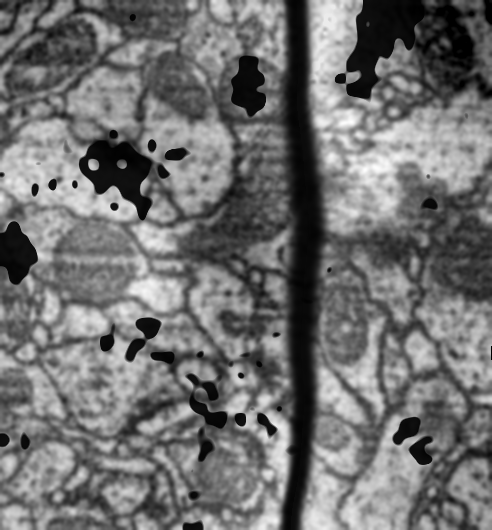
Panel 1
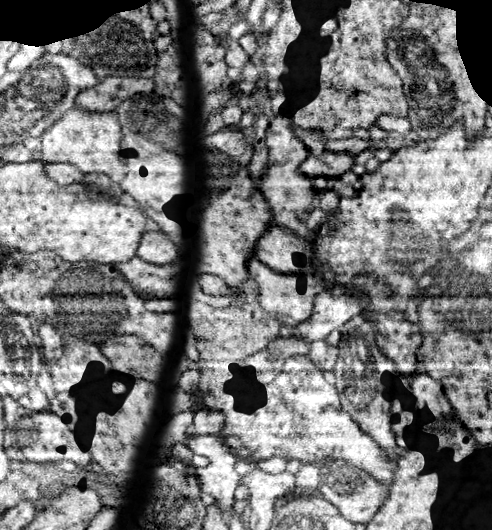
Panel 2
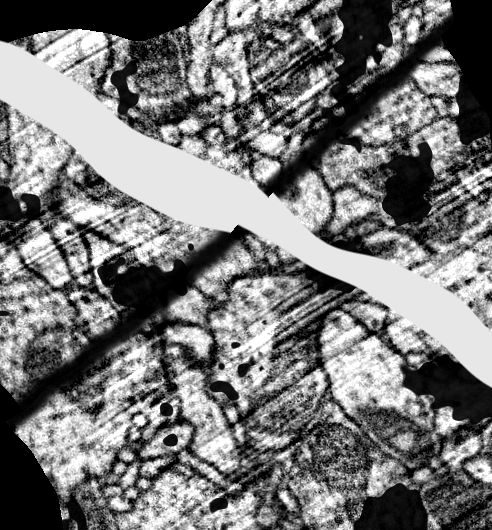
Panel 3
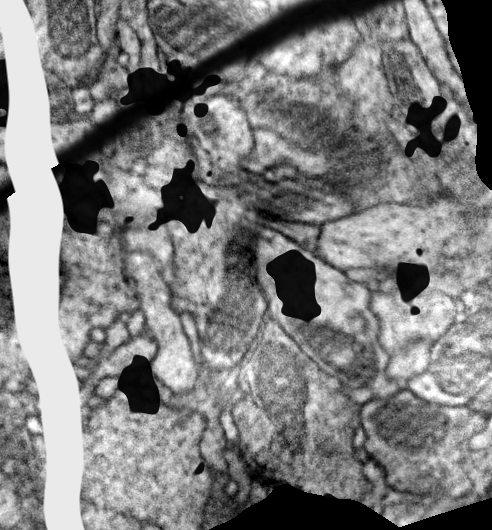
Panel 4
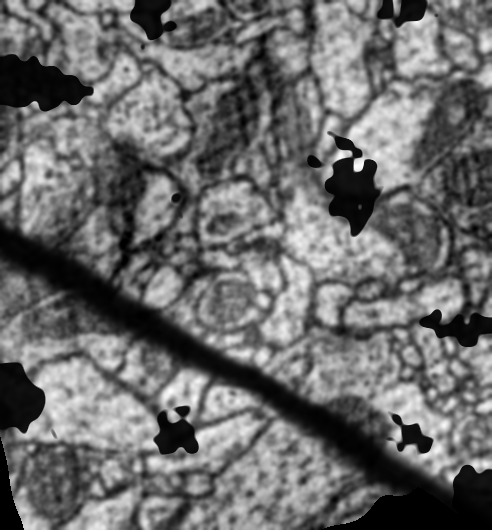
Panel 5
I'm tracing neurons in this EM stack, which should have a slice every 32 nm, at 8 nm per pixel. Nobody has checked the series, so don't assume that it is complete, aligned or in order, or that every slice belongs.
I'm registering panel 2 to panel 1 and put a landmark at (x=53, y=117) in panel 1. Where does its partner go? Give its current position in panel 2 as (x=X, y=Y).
(x=30, y=160)

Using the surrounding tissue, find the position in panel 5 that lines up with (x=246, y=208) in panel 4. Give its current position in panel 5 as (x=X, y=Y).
(x=304, y=192)

